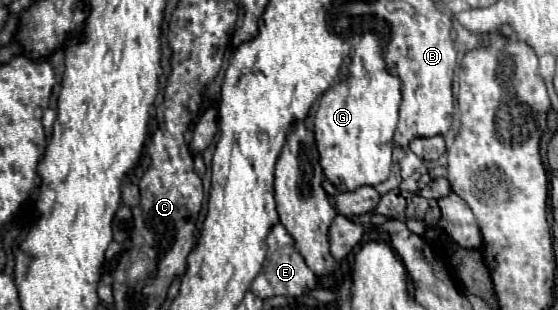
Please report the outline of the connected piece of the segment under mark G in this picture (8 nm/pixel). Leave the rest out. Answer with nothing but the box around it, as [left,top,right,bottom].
[314,33,402,191]

